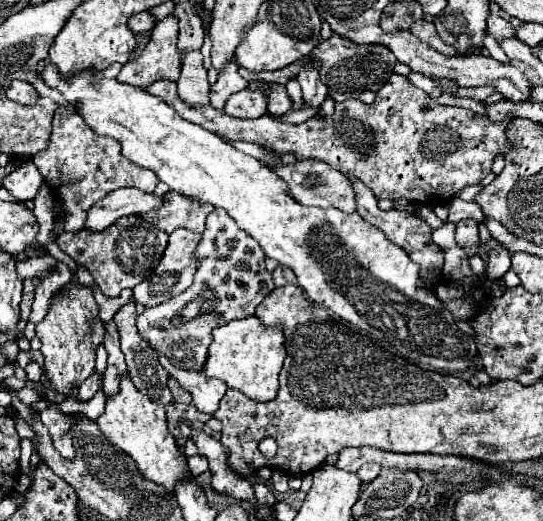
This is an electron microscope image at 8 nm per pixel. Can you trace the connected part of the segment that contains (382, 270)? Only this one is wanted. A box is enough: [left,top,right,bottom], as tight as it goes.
[41,65,475,373]

